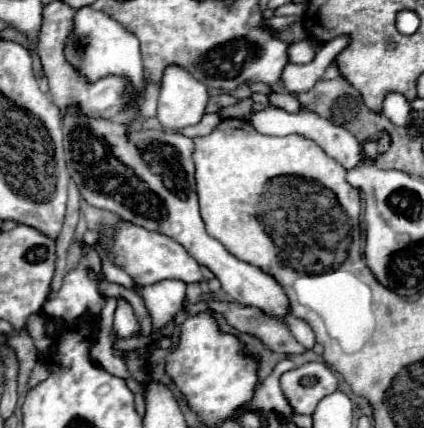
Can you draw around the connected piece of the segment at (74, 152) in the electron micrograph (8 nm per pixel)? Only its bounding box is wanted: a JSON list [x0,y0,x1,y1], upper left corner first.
[63,105,291,321]

